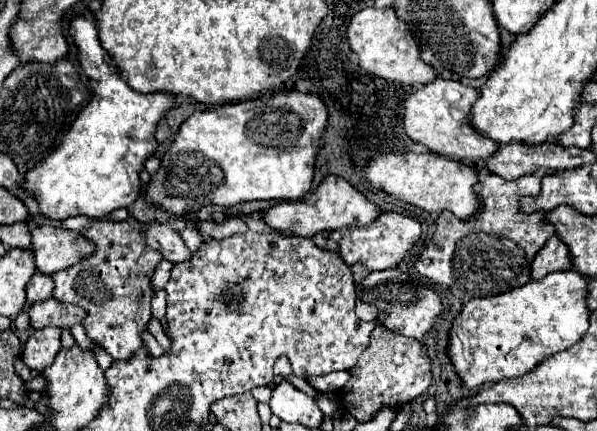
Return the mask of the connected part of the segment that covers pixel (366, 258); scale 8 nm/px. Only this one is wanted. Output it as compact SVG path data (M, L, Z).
M383 213L383 215L379 215L377 221L365 225L365 227L337 229L337 231L331 231L329 237L339 243L341 257L343 257L343 261L347 265L363 263L371 271L381 271L381 269L395 267L405 257L405 253L409 249L413 249L413 245L421 237L421 223L417 219L413 219L413 217L407 217L407 215Z

